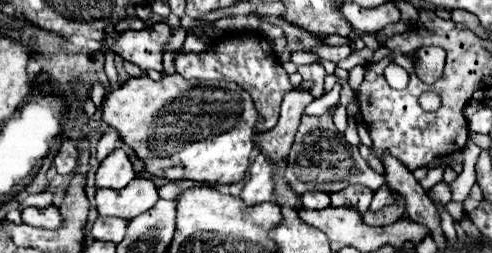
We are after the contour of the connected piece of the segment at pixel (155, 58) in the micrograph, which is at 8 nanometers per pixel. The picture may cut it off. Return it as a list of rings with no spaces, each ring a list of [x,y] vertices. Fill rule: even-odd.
[[[157,24],[155,28],[145,28],[141,32],[123,32],[117,38],[105,36],[101,40],[105,50],[111,50],[113,54],[121,56],[123,60],[139,66],[141,70],[157,70],[163,72],[161,64],[161,46],[167,44],[171,36],[169,26]]]

